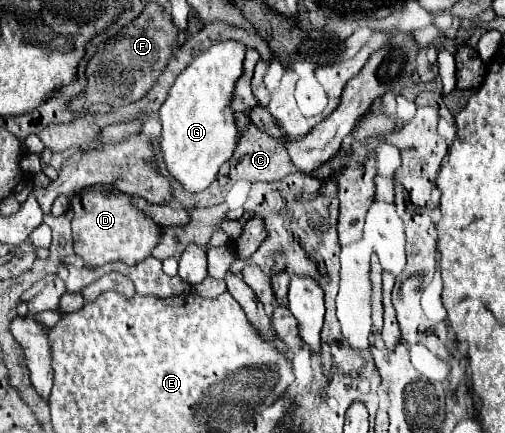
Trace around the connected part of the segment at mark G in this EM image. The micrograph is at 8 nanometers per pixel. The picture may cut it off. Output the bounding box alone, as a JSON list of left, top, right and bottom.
[159,41,245,193]

